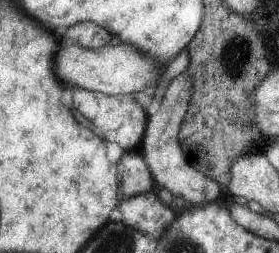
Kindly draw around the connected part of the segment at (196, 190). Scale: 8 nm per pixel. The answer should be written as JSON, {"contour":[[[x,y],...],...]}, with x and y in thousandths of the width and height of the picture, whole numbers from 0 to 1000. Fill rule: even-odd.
{"contour":[[[663,281],[613,316],[584,372],[570,435],[534,462],[530,514],[505,585],[570,739],[595,743],[624,779],[649,775],[667,791],[674,814],[738,810],[781,794],[792,735],[774,711],[735,696],[731,684],[677,648],[667,605],[649,585],[642,498],[663,466],[677,387],[685,387],[685,316],[677,316],[677,285]]]}

